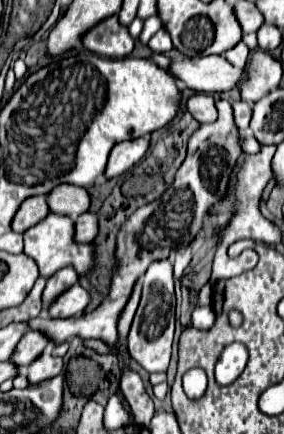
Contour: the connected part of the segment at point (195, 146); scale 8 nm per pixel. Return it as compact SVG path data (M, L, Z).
M217 97L215 107L219 111L219 117L213 123L199 125L199 129L189 137L185 161L177 169L173 183L165 189L165 193L159 199L141 205L133 213L133 217L127 217L127 221L119 227L117 249L115 249L117 269L113 273L109 293L101 301L101 305L89 313L69 319L35 317L27 323L29 329L41 331L55 345L71 337L103 339L109 341L109 345L117 343L117 317L125 307L137 277L145 273L147 265L153 263L153 259L165 259L173 249L189 245L195 239L195 235L201 231L201 225L207 217L207 209L215 201L219 201L221 195L225 195L225 191L229 189L229 175L243 151L239 147L239 133L233 123L231 103L227 99Z

